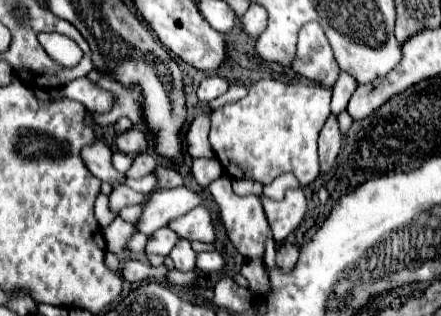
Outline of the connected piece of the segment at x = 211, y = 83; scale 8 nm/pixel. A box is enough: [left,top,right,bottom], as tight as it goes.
[198,75,228,103]

